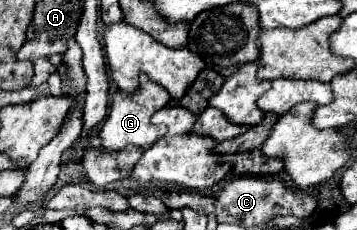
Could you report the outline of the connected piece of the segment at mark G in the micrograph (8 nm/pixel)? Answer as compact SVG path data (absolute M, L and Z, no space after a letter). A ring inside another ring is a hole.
M141 75L141 89L137 93L123 95L121 91L117 91L113 95L113 105L111 105L109 119L105 119L105 123L99 131L99 137L103 141L105 151L123 151L127 145L137 145L137 147L149 149L155 143L155 139L165 137L167 127L165 125L153 125L151 117L153 117L155 111L163 109L169 101L171 101L169 93L159 83L147 79L145 75Z

